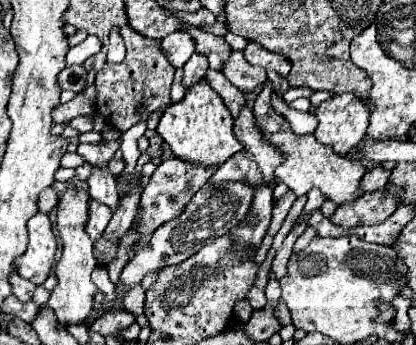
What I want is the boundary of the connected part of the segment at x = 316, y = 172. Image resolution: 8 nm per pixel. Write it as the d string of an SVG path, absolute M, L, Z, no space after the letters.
M266 80L264 88L258 94L256 104L254 104L254 116L256 116L262 132L266 132L266 138L276 148L280 148L280 152L284 152L284 164L276 170L276 178L280 182L284 182L296 196L302 196L302 194L310 192L312 188L320 188L322 194L326 194L336 204L346 204L346 202L356 200L356 196L362 196L362 192L358 190L358 184L366 172L364 166L358 162L352 162L340 154L334 154L334 150L328 144L320 144L310 134L304 134L304 136L294 134L290 124L286 122L286 118L272 108L272 104L270 104L272 94L274 94L274 84L272 84L272 80Z

